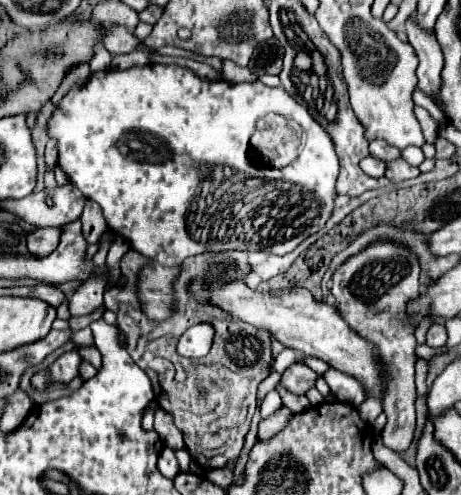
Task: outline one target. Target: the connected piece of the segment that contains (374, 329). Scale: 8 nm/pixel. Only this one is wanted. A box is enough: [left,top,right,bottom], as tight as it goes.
[332,240,420,454]

